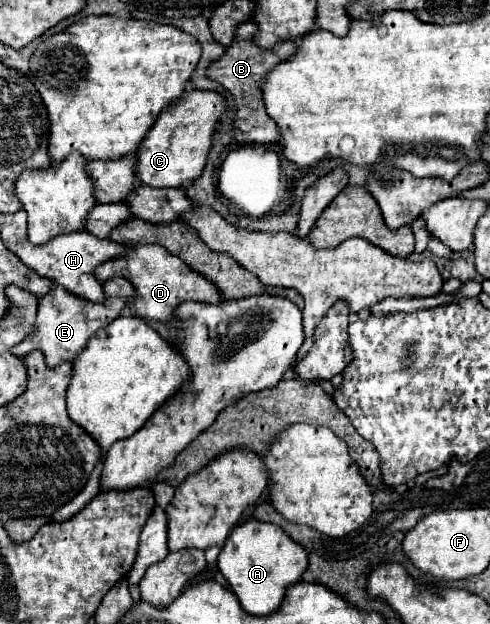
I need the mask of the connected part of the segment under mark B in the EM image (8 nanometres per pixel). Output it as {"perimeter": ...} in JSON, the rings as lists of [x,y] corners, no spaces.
{"perimeter":[[[242,22],[236,32],[234,32],[234,42],[230,48],[224,50],[222,58],[214,60],[208,70],[206,76],[210,80],[220,82],[234,98],[236,102],[236,116],[234,116],[234,126],[242,132],[240,138],[236,138],[242,144],[274,144],[280,140],[278,136],[278,126],[274,126],[274,122],[268,118],[266,110],[264,110],[264,102],[262,102],[262,90],[260,90],[260,82],[266,76],[266,72],[270,68],[274,68],[274,64],[280,64],[284,60],[288,60],[292,56],[292,52],[296,50],[296,44],[290,40],[278,42],[272,48],[264,50],[264,48],[256,48],[252,44],[252,36],[256,32],[256,24],[254,22]]]}

